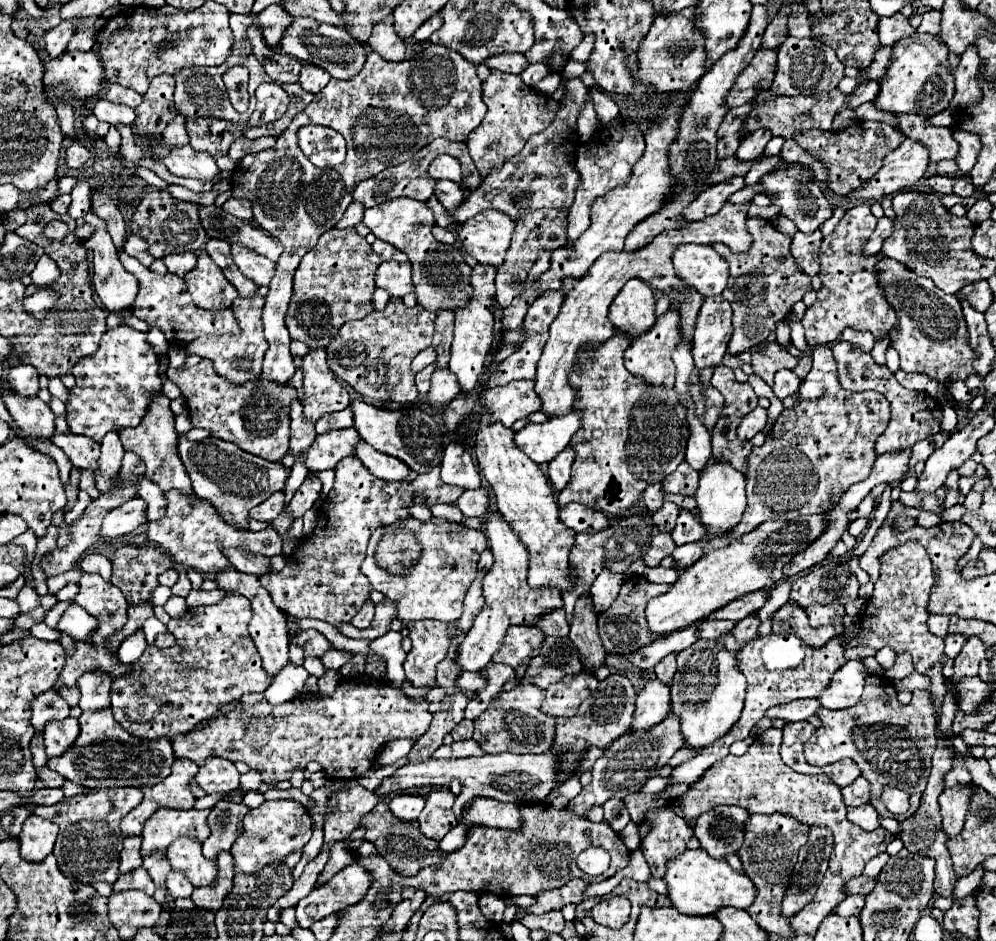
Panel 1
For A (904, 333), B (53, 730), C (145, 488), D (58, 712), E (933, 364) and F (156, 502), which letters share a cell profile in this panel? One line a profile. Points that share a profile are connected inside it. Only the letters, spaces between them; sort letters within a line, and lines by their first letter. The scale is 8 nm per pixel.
A E
B
C F
D

